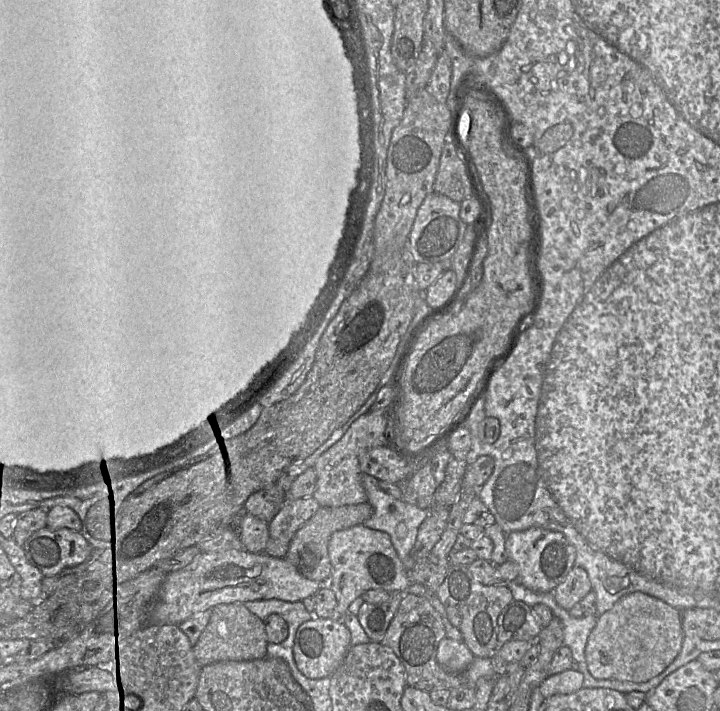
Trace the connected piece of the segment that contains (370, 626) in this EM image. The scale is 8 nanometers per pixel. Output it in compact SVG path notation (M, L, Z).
M393 592L393 596L387 601L378 603L364 601L360 606L357 618L371 641L382 641L405 593Z

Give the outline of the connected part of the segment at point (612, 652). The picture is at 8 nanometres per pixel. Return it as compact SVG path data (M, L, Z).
M633 592L598 617L585 648L587 668L596 679L647 682L675 660L683 641L680 610L653 596Z

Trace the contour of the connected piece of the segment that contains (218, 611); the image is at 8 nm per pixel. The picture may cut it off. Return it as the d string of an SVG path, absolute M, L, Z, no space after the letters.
M241 602L222 603L212 607L210 620L193 646L200 666L233 660L254 660L267 657L268 644L265 623Z

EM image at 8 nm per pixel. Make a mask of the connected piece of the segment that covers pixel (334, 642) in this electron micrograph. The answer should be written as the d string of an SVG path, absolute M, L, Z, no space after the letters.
M314 616L299 626L293 645L293 657L301 673L308 678L320 679L334 673L350 646L351 633L341 620Z

